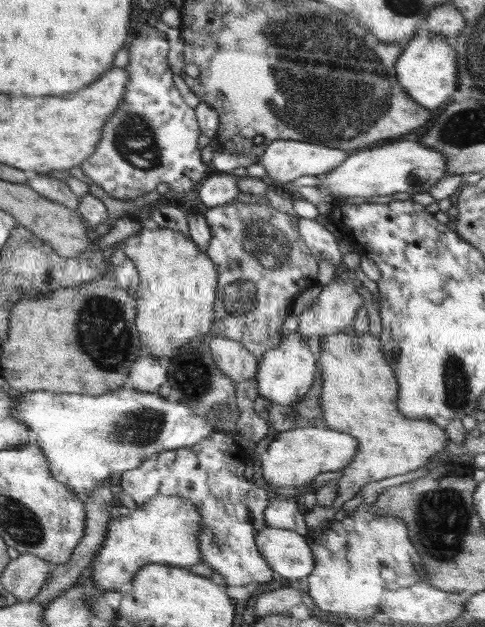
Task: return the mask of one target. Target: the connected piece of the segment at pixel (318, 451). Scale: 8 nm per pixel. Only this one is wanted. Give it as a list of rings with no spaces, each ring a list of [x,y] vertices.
[[[310,425],[295,427],[274,436],[269,447],[258,457],[257,479],[280,488],[309,485],[322,472],[342,470],[357,452],[357,440],[345,432]]]

